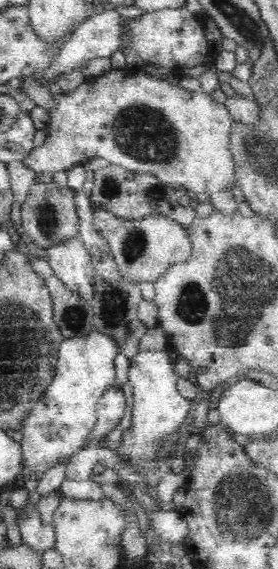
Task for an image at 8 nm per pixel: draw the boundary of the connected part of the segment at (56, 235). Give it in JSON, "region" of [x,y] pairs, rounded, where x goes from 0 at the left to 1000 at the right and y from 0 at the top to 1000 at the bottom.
{"region":[[[122,322],[101,337],[101,350],[76,360],[79,397],[137,434],[173,438],[187,429],[212,429],[252,417],[284,413],[288,383],[270,336],[248,327],[209,329],[180,323]]]}

